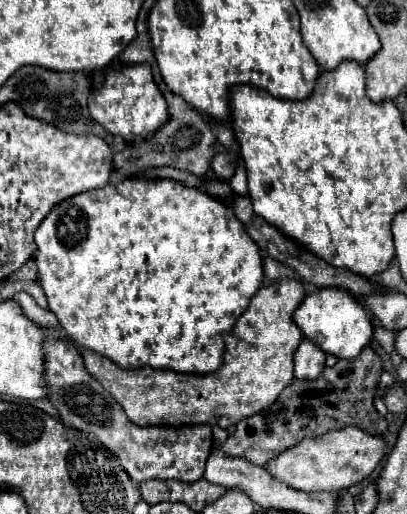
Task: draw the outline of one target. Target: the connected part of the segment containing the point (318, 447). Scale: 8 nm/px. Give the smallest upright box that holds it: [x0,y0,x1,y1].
[264,426,386,492]

